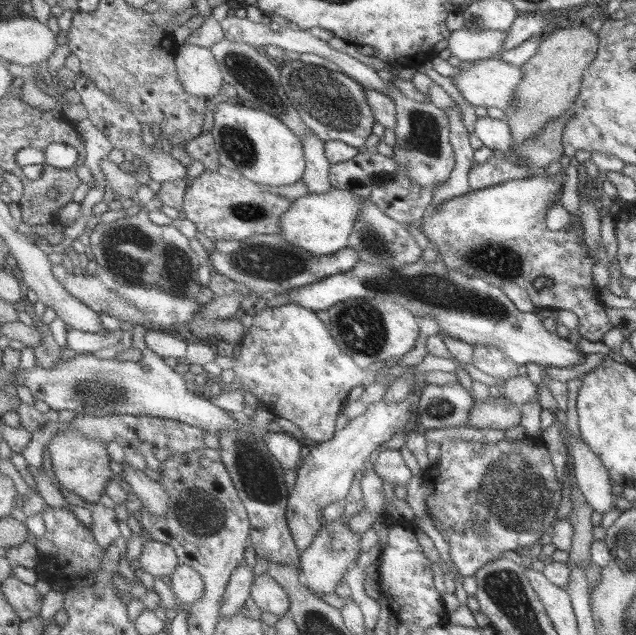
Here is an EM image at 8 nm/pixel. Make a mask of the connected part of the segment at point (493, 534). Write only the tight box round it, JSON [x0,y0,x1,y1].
[423,436,562,577]

